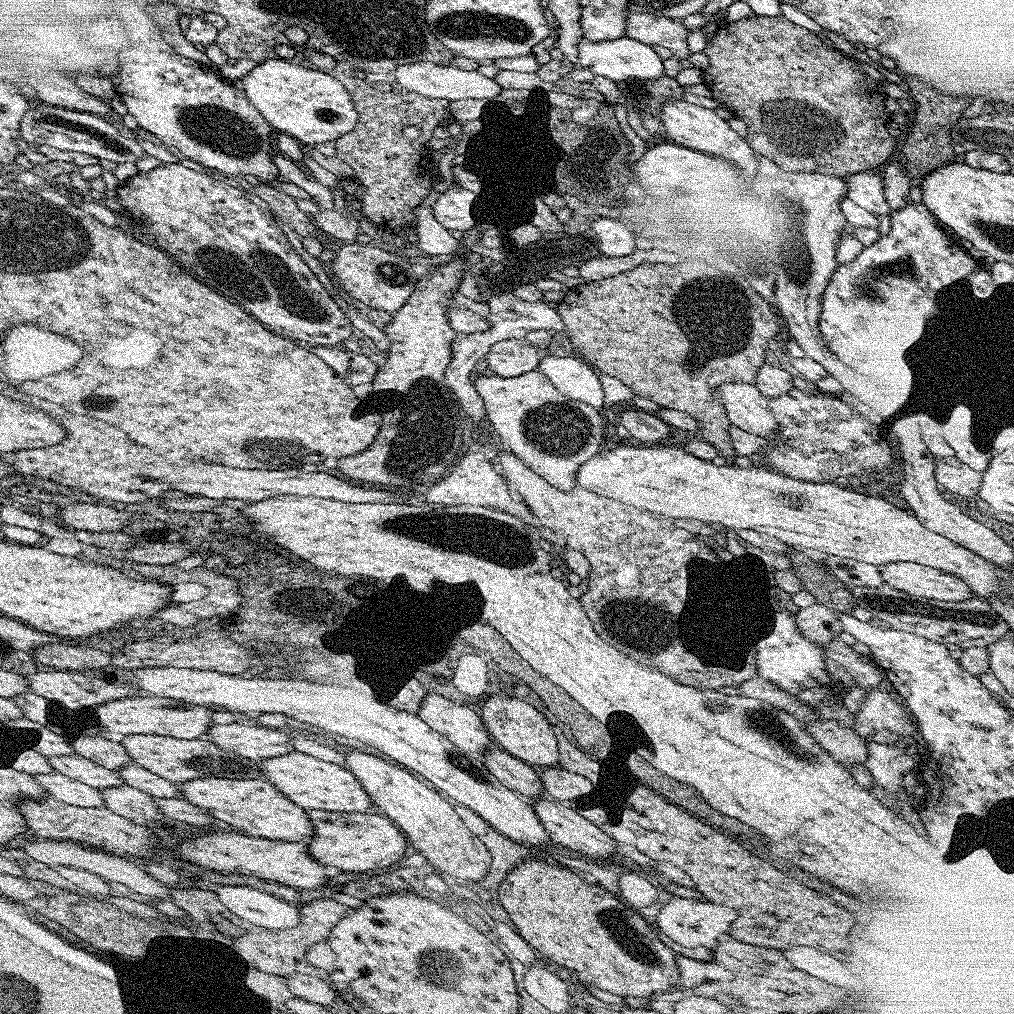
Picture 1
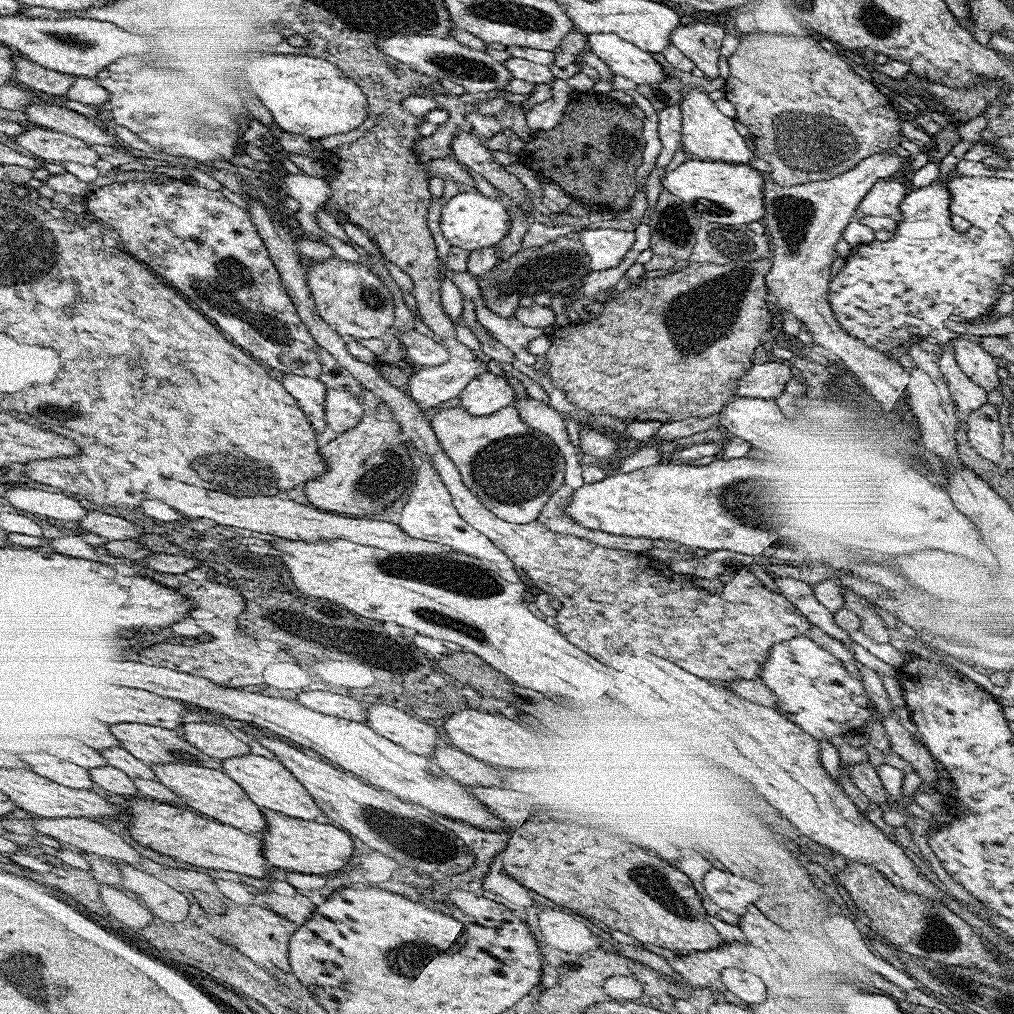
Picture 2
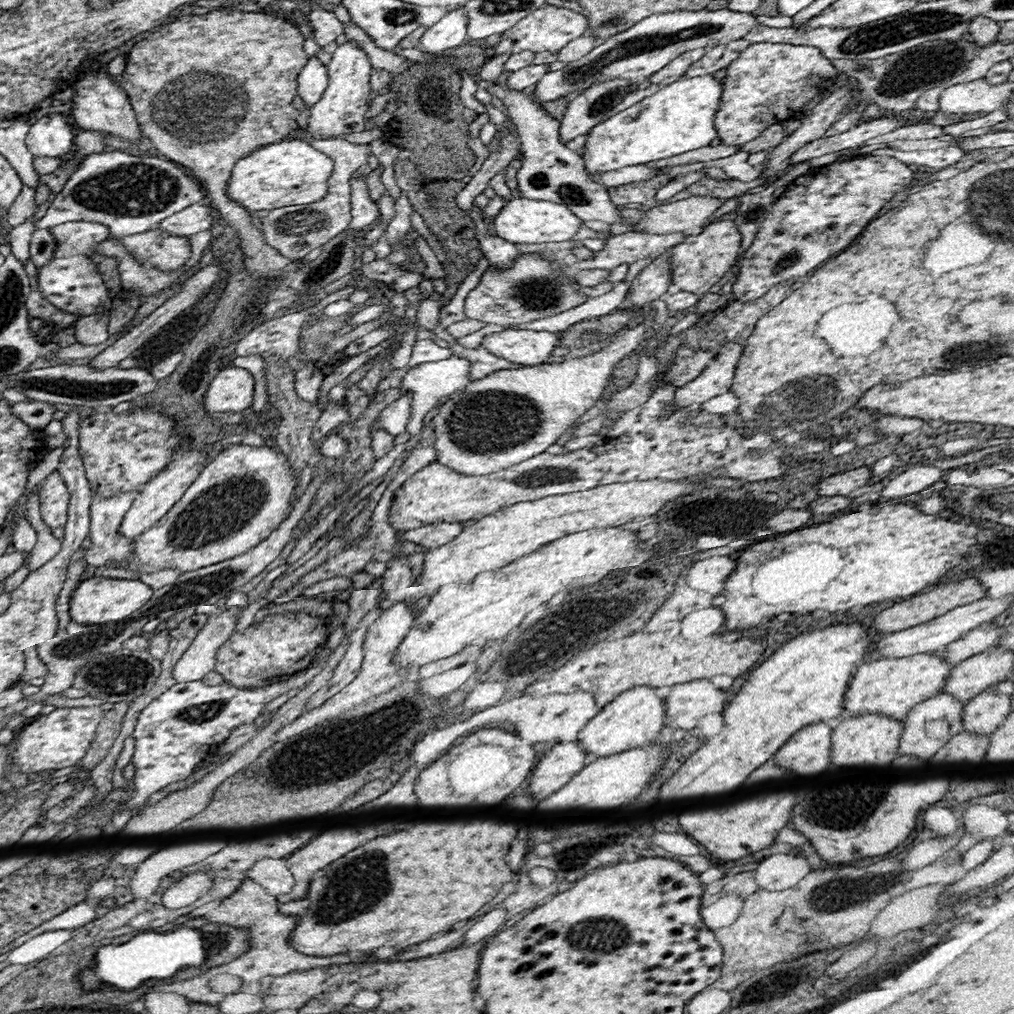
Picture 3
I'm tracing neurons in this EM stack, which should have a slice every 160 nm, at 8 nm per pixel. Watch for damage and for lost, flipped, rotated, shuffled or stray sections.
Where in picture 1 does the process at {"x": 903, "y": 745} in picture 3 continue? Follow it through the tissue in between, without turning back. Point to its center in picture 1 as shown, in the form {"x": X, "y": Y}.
{"x": 95, "y": 747}

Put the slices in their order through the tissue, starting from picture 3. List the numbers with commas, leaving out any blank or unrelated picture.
3, 2, 1

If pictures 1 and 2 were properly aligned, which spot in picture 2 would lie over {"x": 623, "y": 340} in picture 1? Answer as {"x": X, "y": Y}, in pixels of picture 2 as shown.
{"x": 600, "y": 364}

